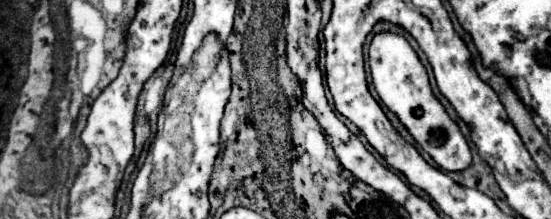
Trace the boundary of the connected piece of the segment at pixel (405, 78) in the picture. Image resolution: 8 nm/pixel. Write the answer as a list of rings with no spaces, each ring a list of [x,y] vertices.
[[[382,31],[372,37],[370,73],[382,103],[398,115],[402,125],[406,125],[416,143],[436,161],[440,169],[462,171],[472,163],[472,153],[464,135],[460,133],[460,127],[456,125],[456,121],[450,119],[442,103],[434,97],[424,65],[420,63],[412,45],[402,35]]]

